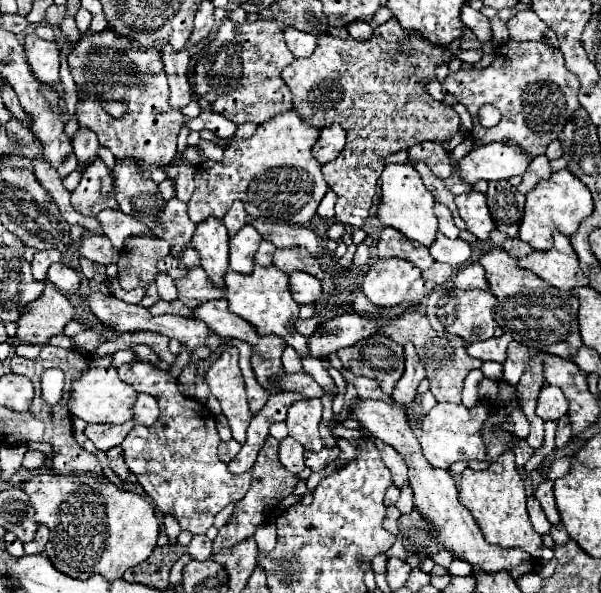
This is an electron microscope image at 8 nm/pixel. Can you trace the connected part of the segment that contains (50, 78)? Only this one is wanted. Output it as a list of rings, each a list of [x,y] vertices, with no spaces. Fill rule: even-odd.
[[[28,33],[24,39],[24,49],[26,49],[28,65],[40,83],[52,87],[54,83],[60,81],[58,77],[60,55],[56,43],[44,41],[36,33]]]

